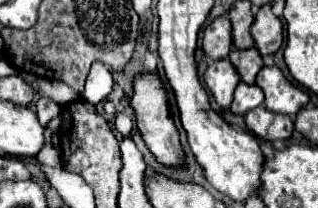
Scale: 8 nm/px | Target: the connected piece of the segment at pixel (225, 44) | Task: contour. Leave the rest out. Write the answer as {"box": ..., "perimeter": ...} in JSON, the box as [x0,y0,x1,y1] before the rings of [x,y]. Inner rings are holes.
{"box":[202,16,232,60],"perimeter":[[[220,16],[206,26],[202,48],[204,48],[206,56],[210,56],[214,60],[228,56],[228,52],[232,48],[232,24],[230,24],[228,16]]]}

